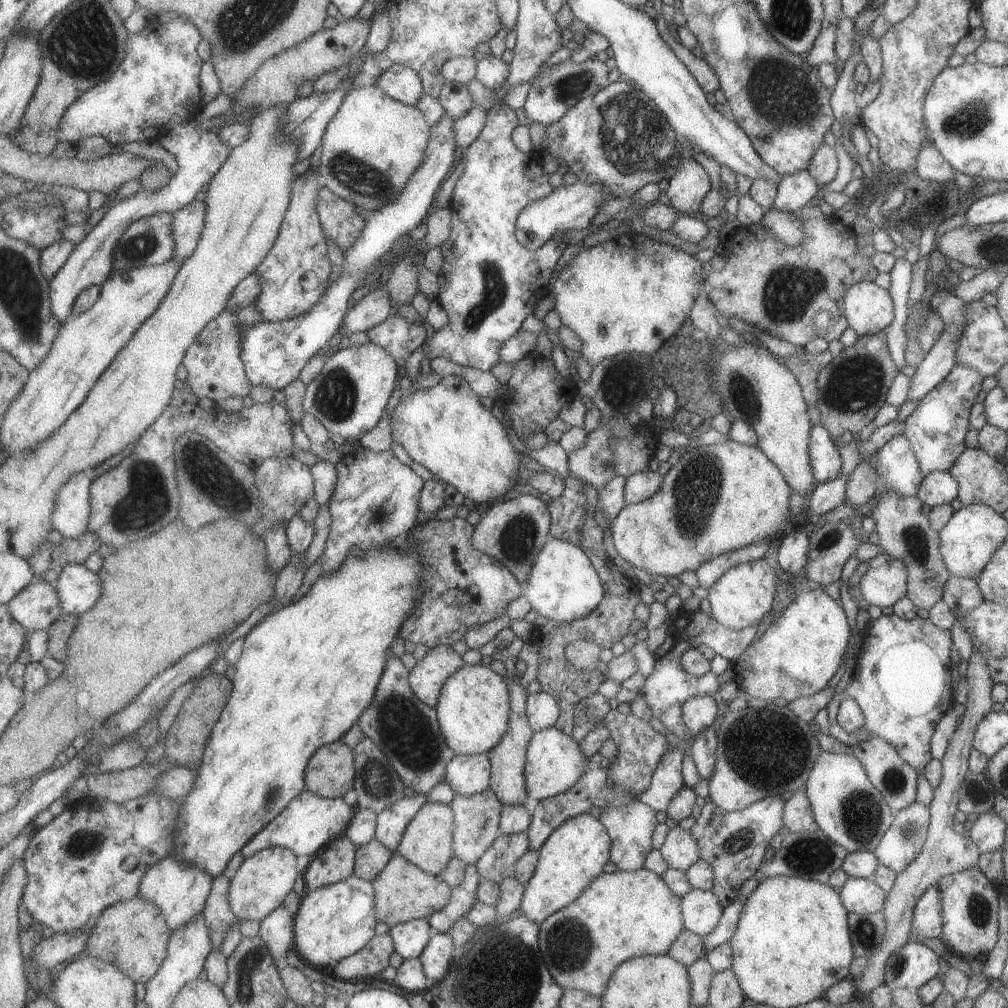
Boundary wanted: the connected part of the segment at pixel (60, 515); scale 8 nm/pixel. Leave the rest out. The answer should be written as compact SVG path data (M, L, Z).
M83 472L60 490L54 521L55 529L65 537L77 539L91 530L94 483L91 474Z

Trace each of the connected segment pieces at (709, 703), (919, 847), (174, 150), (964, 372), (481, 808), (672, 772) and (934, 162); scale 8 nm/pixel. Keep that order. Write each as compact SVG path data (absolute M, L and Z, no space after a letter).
M713 695L692 696L690 700L686 700L682 704L682 718L686 726L695 735L709 729L718 716L718 703L718 697Z
M914 801L909 806L906 806L898 814L893 817L890 828L882 836L880 844L874 850L878 857L879 864L891 868L894 872L899 873L904 870L909 864L912 864L918 854L924 850L928 829L931 821L931 812L929 806L922 805Z
M196 122L186 123L172 129L167 135L161 135L159 142L178 160L180 168L177 175L172 179L170 186L160 192L141 189L134 196L115 204L106 212L97 227L76 247L66 266L51 281L52 308L55 309L56 316L60 316L62 322L73 318L75 304L85 290L96 285L104 285L112 276L116 268L114 254L118 250L122 236L128 232L128 228L132 224L150 214L175 213L192 204L198 198L198 194L202 192L202 188L212 182L214 176L222 170L234 152L234 148L230 148L219 133L202 130Z
M956 364L938 386L923 396L912 414L906 418L906 430L903 435L908 438L916 454L922 478L926 478L932 472L950 471L962 456L967 447L966 432L971 428L971 410L982 390L982 380L984 376L976 368Z
M490 788L476 796L456 795L452 808L456 810L456 857L460 856L470 865L477 865L494 846L496 840L504 836L503 812L505 804L494 789Z
M670 745L654 771L651 787L640 796L640 801L651 805L656 812L667 812L670 800L685 785L682 776L684 755L682 750Z
M931 142L920 150L920 156L916 160L915 173L920 178L946 184L946 182L954 182L956 172L950 162Z

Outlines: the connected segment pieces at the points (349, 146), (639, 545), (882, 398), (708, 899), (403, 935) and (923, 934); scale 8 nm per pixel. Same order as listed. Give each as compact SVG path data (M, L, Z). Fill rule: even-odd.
M379 85L357 87L348 92L346 100L336 118L328 127L321 153L320 172L324 183L338 196L352 200L356 206L368 212L382 210L400 198L404 188L412 182L412 176L424 166L431 146L432 124L418 105L406 104L390 96Z
M732 439L722 441L718 444L699 446L695 449L685 450L684 454L678 460L678 463L672 465L669 472L664 475L664 480L660 485L660 490L652 496L651 499L642 502L626 505L614 518L611 524L611 533L616 550L620 556L629 563L633 568L645 570L648 574L656 574L657 576L678 576L687 570L698 570L704 562L714 560L716 556L724 554L724 552L732 552L750 544L758 544L764 540L773 540L781 538L792 526L792 516L790 513L790 494L792 490L786 482L784 475L780 472L780 468L776 466L757 446L743 445L734 442Z
M885 332L859 335L852 346L845 348L820 370L818 375L817 408L821 412L821 425L837 442L858 437L864 426L871 425L878 410L886 403L890 385L899 369L890 356Z
M692 889L681 896L684 929L700 936L712 932L723 913L723 906L713 890Z
M416 919L397 924L390 932L393 934L398 953L404 959L421 958L436 933L431 919Z
M936 884L927 888L916 903L911 932L922 939L939 938L948 947L948 942L944 939L943 922L942 898Z

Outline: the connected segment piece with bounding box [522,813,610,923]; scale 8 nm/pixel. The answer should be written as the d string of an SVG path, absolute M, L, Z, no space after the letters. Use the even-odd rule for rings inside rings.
M590 813L582 814L568 820L562 828L557 828L541 852L538 872L530 881L522 904L522 911L537 923L543 923L563 908L574 904L604 873L604 864L608 862L610 852L610 838L600 819Z

